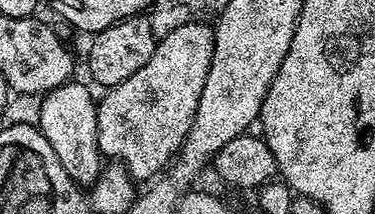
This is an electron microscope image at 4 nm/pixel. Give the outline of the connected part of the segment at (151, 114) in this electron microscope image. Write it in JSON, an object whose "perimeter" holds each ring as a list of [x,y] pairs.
{"perimeter":[[[204,22],[183,24],[183,28],[175,28],[175,32],[167,32],[155,48],[151,60],[135,72],[135,76],[127,76],[123,84],[108,87],[97,103],[97,139],[102,155],[114,163],[120,164],[129,171],[135,180],[152,179],[160,175],[174,161],[175,155],[185,142],[187,132],[191,128],[191,120],[195,116],[195,108],[199,104],[199,96],[203,92],[203,84],[207,81],[207,72],[211,68],[213,55],[213,26]]]}

